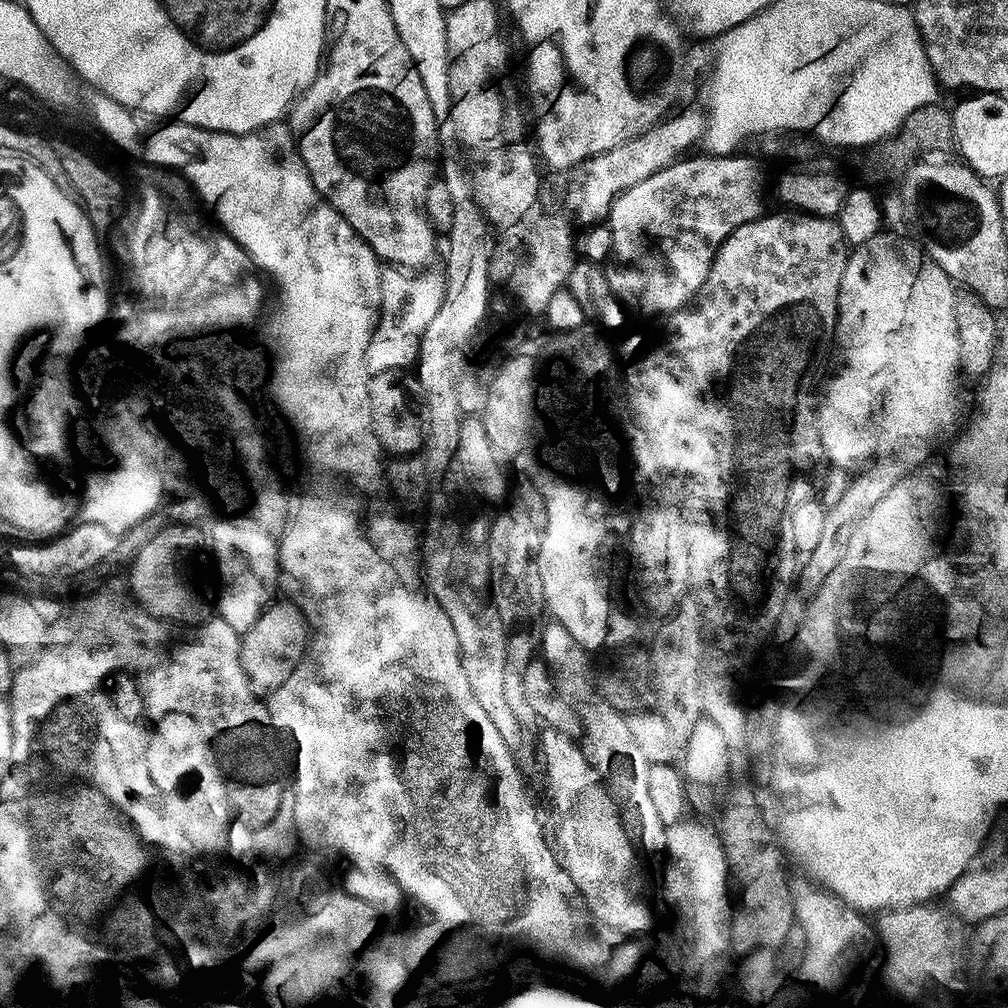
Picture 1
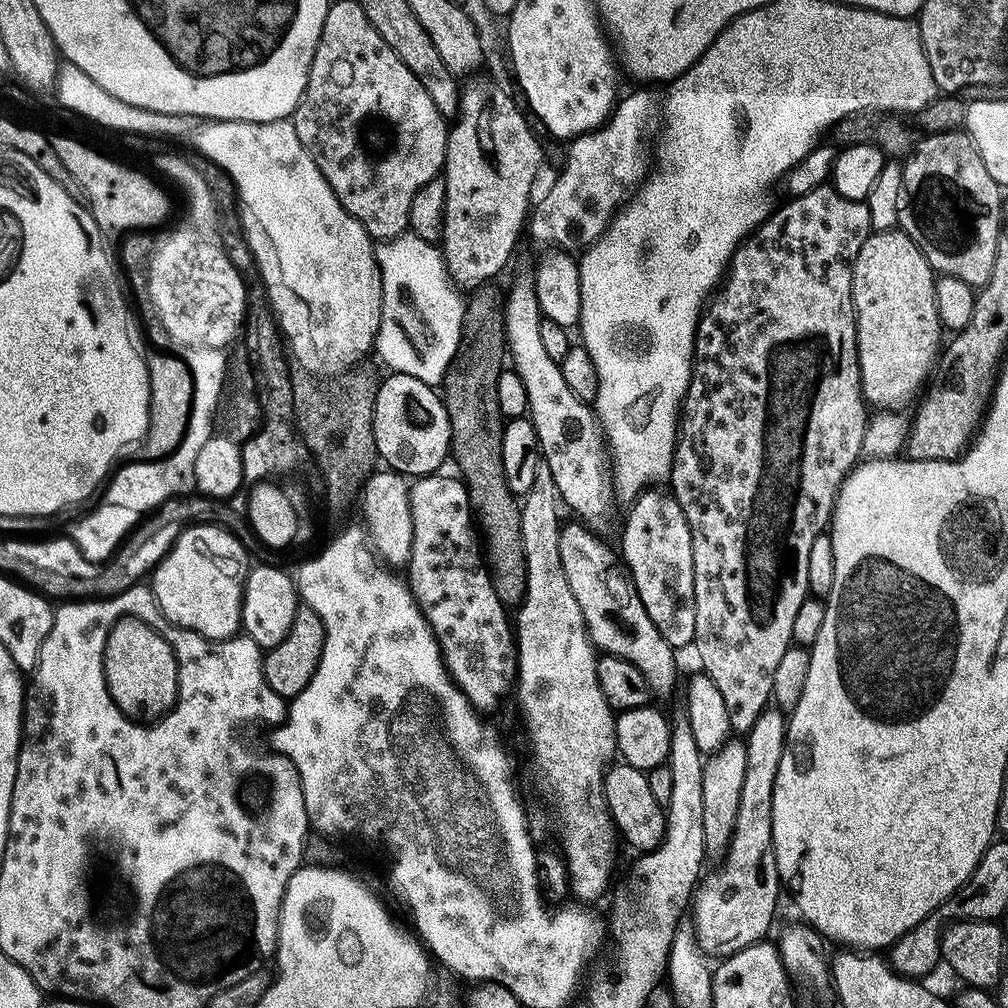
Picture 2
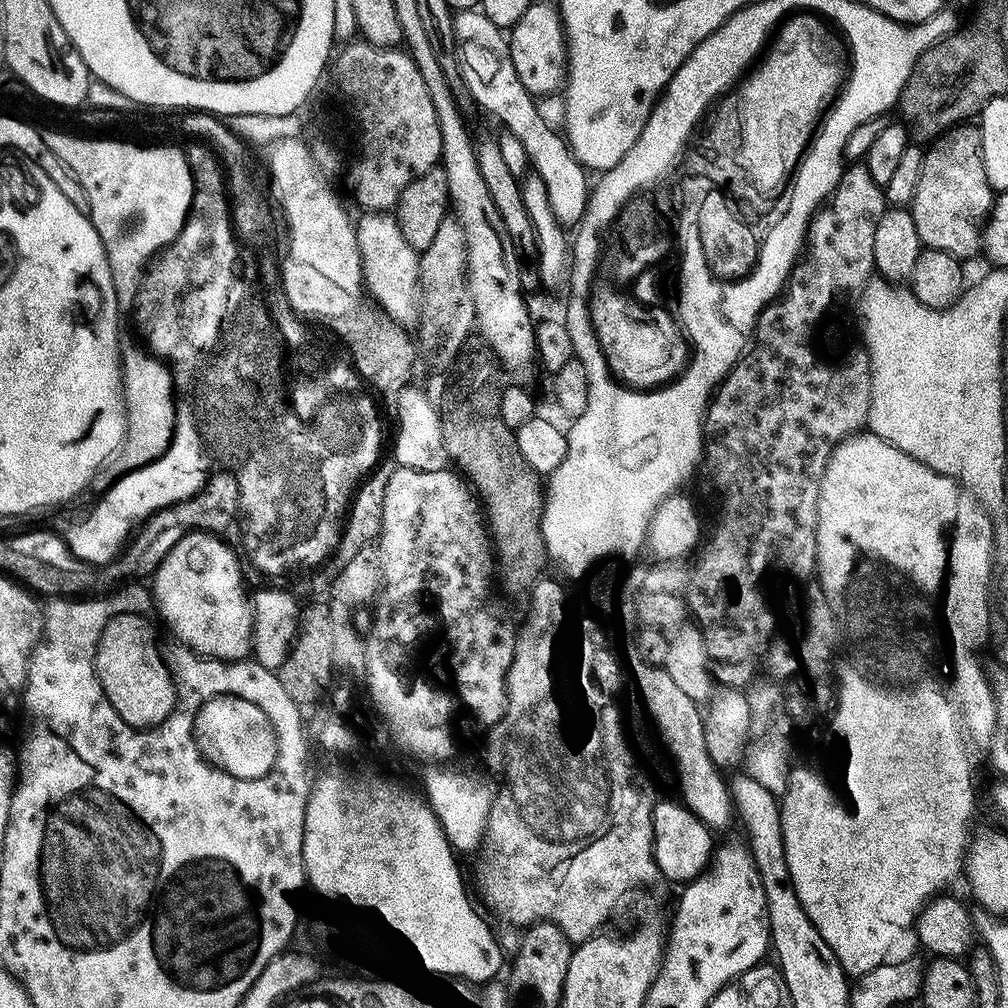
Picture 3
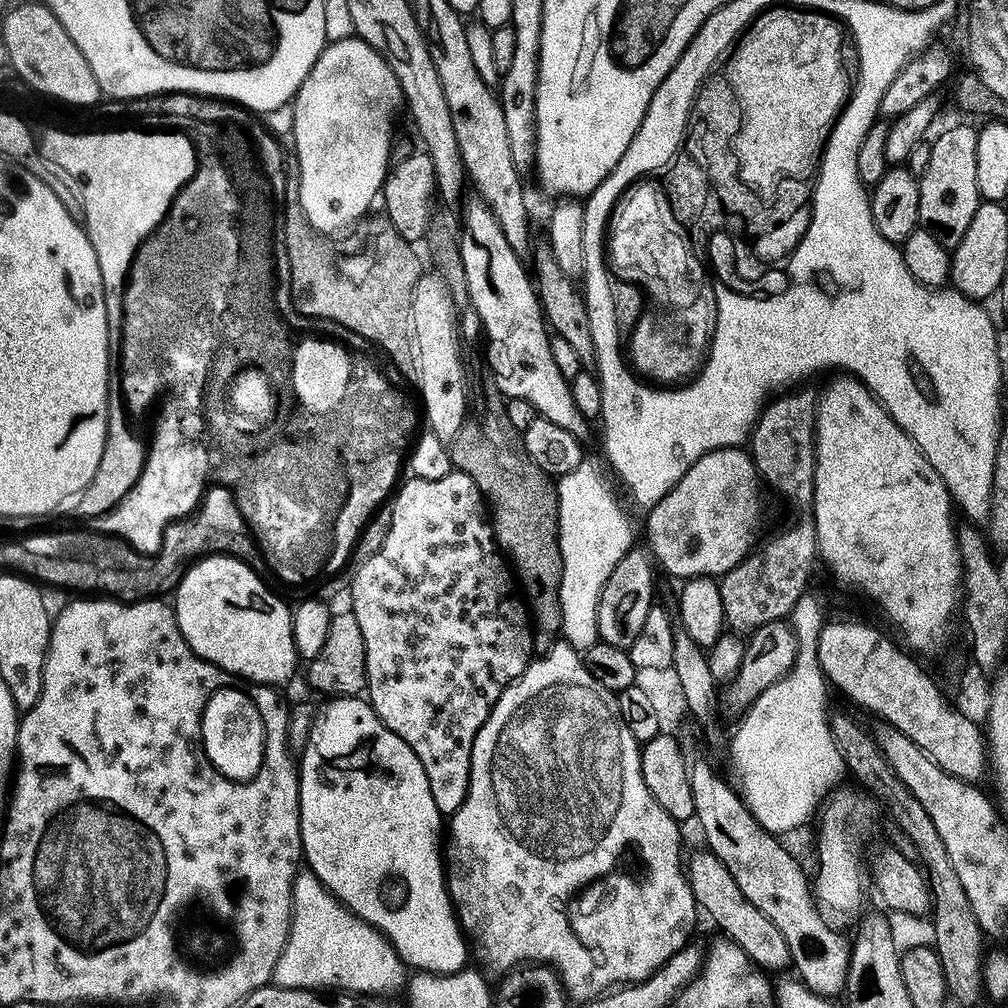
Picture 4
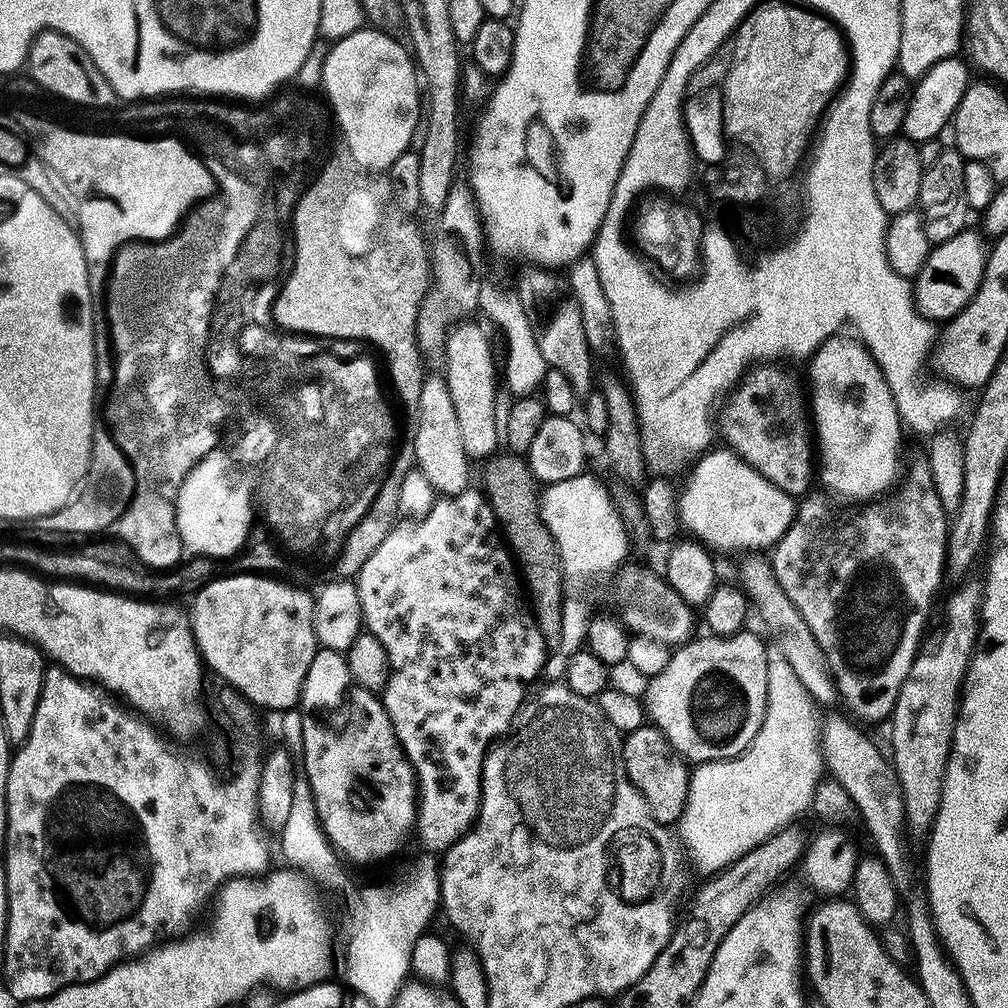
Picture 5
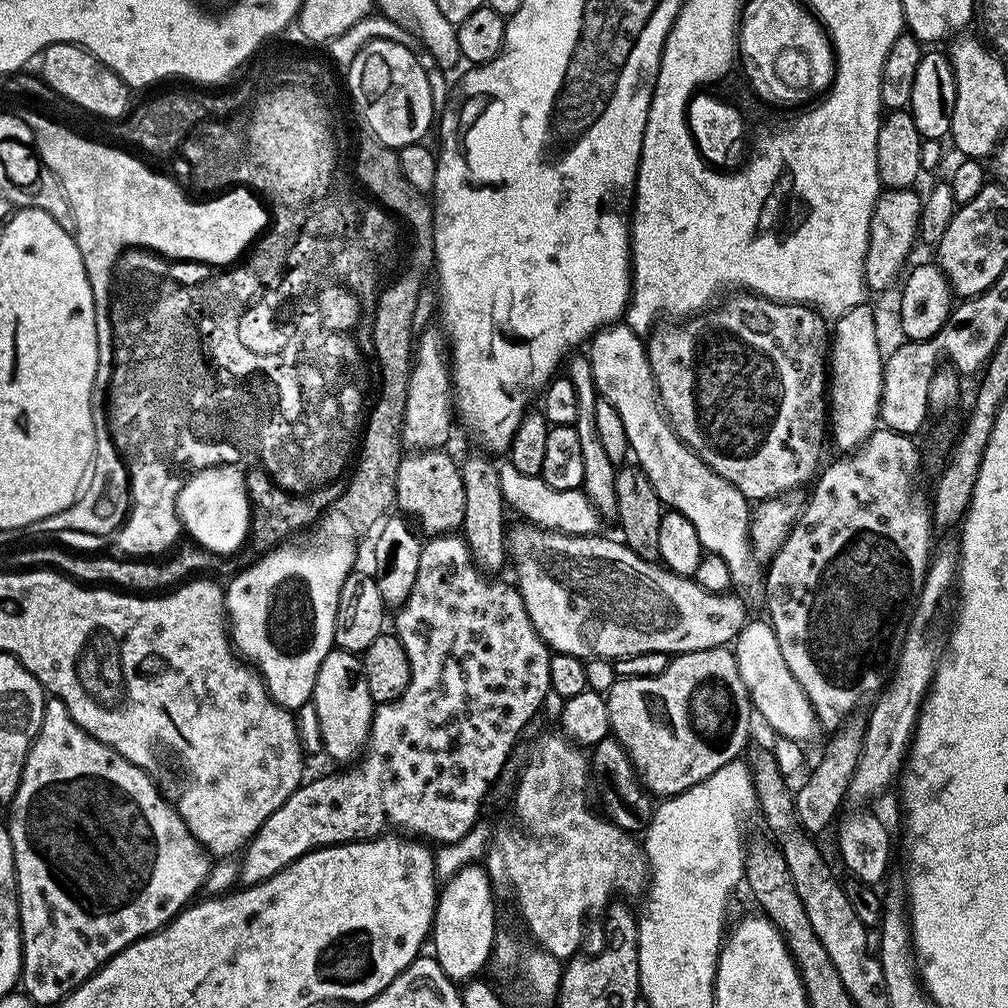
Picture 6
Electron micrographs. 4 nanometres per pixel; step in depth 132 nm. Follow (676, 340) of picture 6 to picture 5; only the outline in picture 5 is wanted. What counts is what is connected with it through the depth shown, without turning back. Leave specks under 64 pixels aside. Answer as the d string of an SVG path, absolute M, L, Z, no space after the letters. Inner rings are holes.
M776 362L753 366L740 377L739 384L727 393L718 408L718 436L732 451L739 454L747 464L754 466L762 478L766 478L793 498L800 498L814 484L814 428L810 423L810 408L806 396L800 393L800 384L787 372L787 367Z

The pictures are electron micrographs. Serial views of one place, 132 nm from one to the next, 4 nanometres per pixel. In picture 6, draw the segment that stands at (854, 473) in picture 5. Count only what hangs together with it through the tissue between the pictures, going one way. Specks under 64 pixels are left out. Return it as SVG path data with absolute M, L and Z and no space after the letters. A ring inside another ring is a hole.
M852 306L847 310L839 313L836 328L834 324L834 331L830 336L830 436L836 439L836 444L840 450L855 450L864 443L864 439L871 435L872 431L877 428L880 420L880 399L882 398L882 382L884 381L884 362L885 357L880 356L880 336L876 333L876 316L868 309L868 306Z

